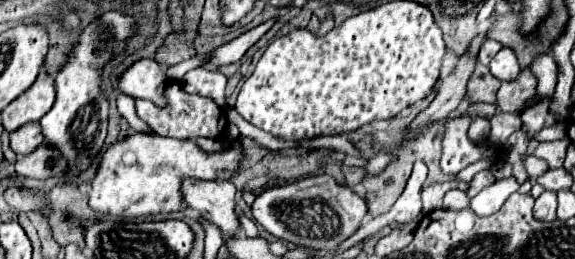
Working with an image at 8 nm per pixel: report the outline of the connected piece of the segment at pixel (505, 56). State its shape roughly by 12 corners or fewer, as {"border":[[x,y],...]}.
{"border":[[502,48],[488,64],[500,82],[510,82],[520,74],[516,56]]}

